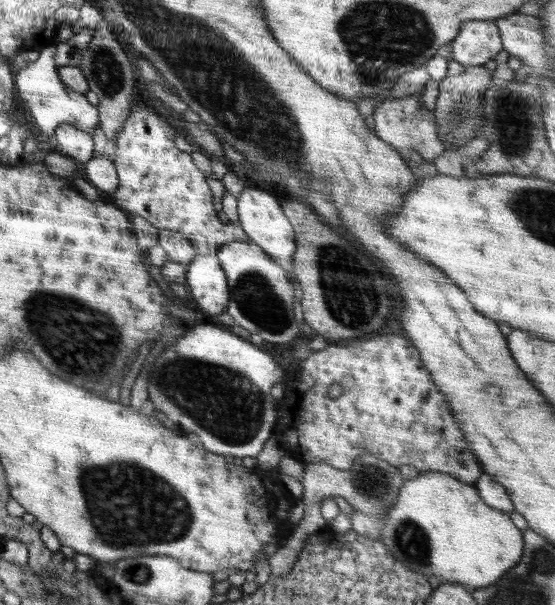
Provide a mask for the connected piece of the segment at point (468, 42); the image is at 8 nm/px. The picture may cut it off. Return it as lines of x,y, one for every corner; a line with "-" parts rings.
491,21
464,22
457,36
449,43
454,60
462,65
484,65
503,50
502,37

